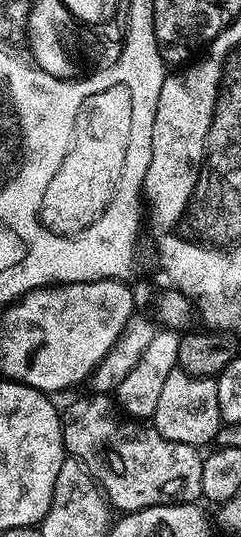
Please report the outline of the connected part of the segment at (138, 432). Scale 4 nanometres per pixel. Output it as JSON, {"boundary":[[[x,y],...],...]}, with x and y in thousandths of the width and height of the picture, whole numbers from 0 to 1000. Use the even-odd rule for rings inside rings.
{"boundary":[[[357,734],[311,745],[257,769],[261,827],[282,844],[332,864],[361,870],[365,881],[419,903],[432,918],[461,920],[473,909],[510,901],[523,886],[544,886],[544,931],[564,948],[618,946],[635,939],[801,939],[838,926],[834,875],[842,849],[805,827],[755,827],[685,816],[639,795],[589,797],[589,788],[515,778],[481,747],[444,734]]]}

